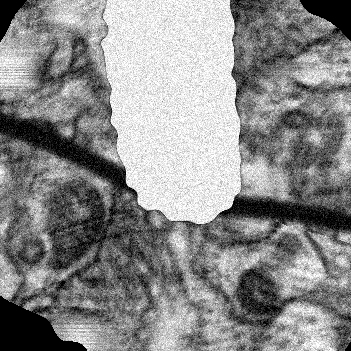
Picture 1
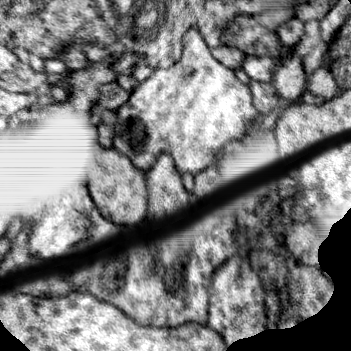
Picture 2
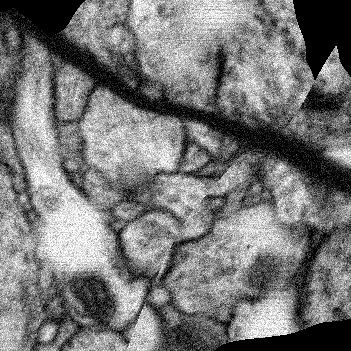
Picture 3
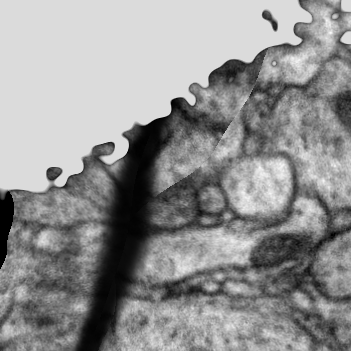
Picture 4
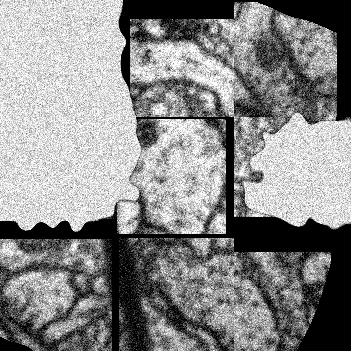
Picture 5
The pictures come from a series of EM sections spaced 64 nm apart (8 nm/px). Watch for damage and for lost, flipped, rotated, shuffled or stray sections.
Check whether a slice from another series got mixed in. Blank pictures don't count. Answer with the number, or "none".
none

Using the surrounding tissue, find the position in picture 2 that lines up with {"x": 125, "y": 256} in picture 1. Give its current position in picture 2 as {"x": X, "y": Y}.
{"x": 89, "y": 54}

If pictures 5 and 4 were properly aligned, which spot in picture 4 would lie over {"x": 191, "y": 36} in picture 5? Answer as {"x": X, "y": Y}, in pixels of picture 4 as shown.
{"x": 171, "y": 285}

